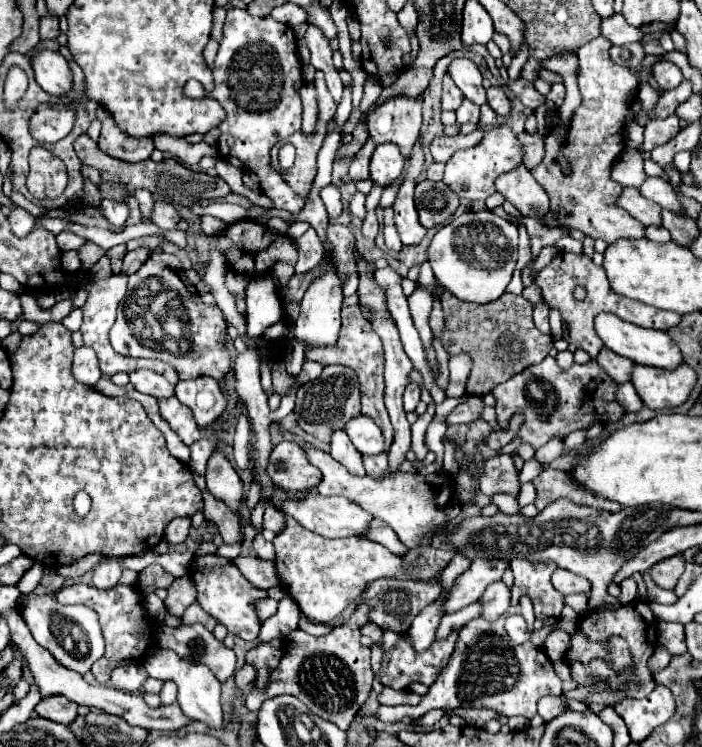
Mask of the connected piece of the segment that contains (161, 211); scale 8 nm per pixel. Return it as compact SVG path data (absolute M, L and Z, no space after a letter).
M156 202L154 204L154 212L152 212L152 222L156 226L160 226L162 230L176 230L178 222L180 222L180 214L178 210L168 204L168 202Z

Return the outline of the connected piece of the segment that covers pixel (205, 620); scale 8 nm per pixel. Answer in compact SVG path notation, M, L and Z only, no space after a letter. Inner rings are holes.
M192 604L192 606L182 614L182 624L194 624L194 622L204 624L208 630L214 630L214 626L216 626L216 620L214 620L212 616L208 616L198 604Z

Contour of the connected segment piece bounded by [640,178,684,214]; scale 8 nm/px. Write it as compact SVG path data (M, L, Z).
M648 178L648 180L640 186L640 192L642 192L648 200L660 204L662 208L684 214L684 206L682 206L680 200L678 200L678 192L676 192L668 182L664 182L662 178Z

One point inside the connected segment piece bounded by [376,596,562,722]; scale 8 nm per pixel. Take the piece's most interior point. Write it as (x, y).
(487, 670)

